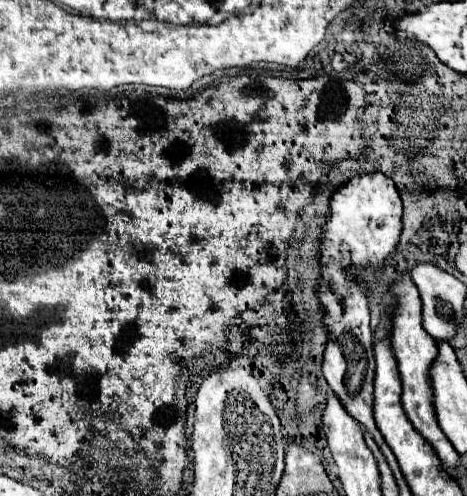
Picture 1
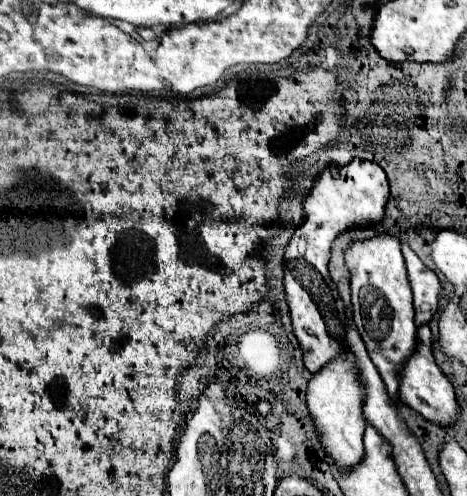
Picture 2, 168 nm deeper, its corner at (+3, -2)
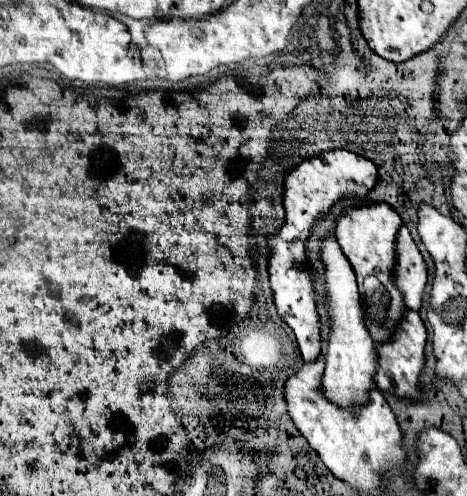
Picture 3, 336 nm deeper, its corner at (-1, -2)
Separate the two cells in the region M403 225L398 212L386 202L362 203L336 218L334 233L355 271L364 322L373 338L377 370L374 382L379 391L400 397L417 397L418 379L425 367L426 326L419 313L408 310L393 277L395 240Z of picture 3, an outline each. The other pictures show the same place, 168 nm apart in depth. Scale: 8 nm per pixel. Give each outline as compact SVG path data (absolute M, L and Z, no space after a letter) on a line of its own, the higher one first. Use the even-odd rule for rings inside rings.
M383 201L347 209L336 218L334 225L336 238L355 271L364 322L376 344L387 342L406 310L393 277L395 240L401 225L403 222L398 212Z
M406 309L387 342L375 345L378 365L374 382L379 391L400 397L418 396L418 379L426 364L424 351L427 339L426 326L419 316L418 312Z

